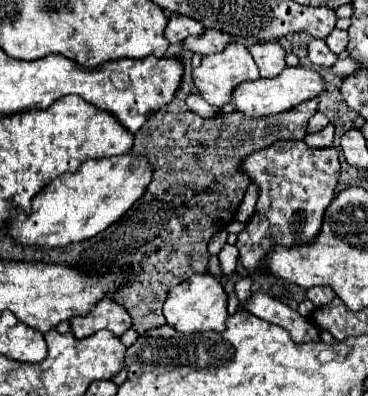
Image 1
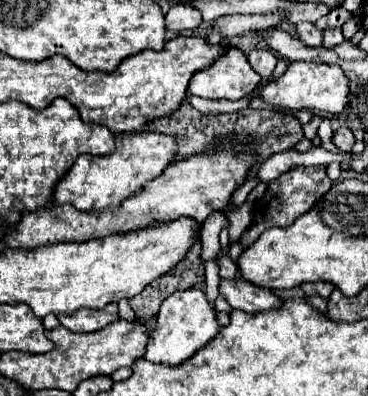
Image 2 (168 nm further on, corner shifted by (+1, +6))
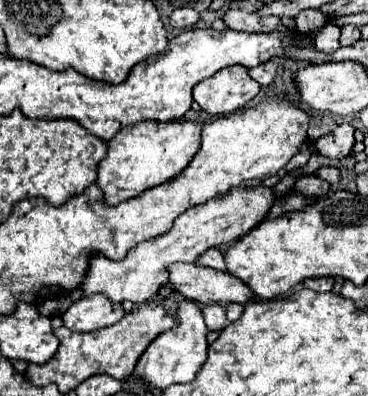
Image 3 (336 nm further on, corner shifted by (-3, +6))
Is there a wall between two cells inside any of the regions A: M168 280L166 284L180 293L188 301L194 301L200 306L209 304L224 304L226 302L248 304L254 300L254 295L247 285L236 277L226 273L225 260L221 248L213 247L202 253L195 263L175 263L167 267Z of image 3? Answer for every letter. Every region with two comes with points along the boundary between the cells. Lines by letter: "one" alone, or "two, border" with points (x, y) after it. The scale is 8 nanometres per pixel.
A: two, border (194, 263), (210, 267), (225, 272)

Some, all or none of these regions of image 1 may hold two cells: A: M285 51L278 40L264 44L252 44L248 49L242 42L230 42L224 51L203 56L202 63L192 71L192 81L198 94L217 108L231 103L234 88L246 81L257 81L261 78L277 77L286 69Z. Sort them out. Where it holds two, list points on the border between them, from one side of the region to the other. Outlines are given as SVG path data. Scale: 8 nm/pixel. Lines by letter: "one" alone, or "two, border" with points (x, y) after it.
A: two, border (249, 49), (249, 53), (261, 77)

